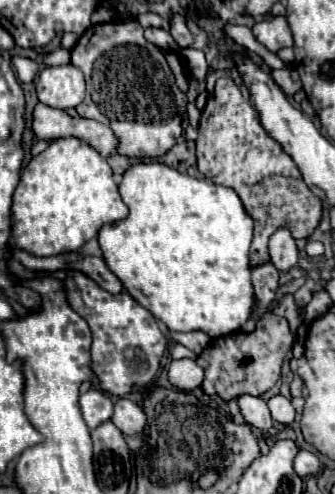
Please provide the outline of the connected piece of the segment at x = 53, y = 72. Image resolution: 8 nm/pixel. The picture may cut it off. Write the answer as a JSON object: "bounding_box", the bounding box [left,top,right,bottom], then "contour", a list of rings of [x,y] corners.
{"bounding_box":[35,63,85,109],"contour":[[[71,63],[45,67],[39,73],[35,87],[39,101],[57,109],[77,107],[85,97],[83,73]]]}

